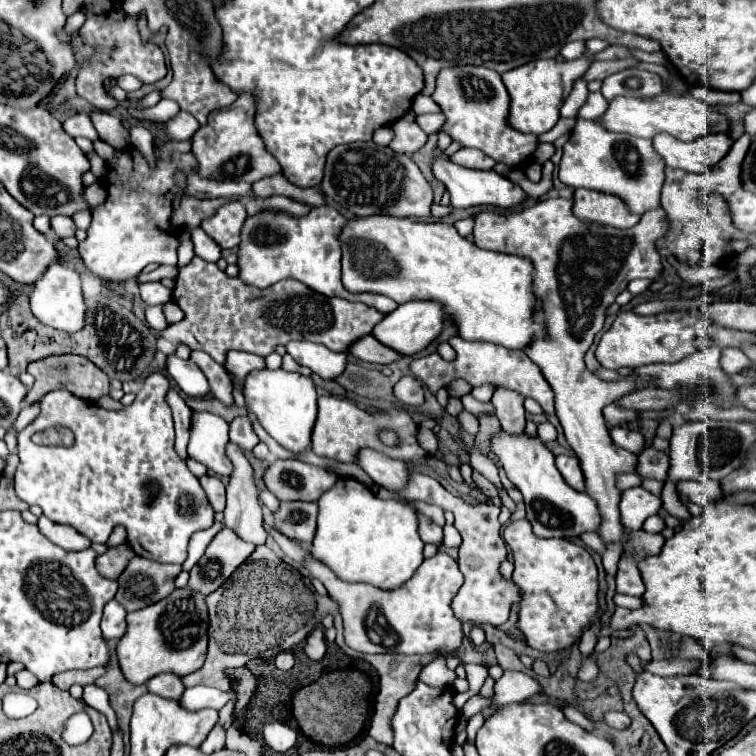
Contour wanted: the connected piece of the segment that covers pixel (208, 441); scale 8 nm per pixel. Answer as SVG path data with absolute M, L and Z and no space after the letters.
M193 411L191 415L191 439L187 453L217 475L233 473L233 465L225 455L225 445L229 441L227 429L227 421L219 415L207 411Z

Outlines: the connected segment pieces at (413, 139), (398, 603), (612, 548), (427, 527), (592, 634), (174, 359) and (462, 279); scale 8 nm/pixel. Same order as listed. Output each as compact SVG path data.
M397 119L393 125L391 125L395 137L393 141L389 143L389 147L397 153L413 153L417 149L423 147L423 143L427 141L427 135L425 131L417 125L417 123L409 123L409 121L403 121L403 119Z
M309 549L305 553L303 565L313 577L317 577L325 585L327 593L339 603L343 623L345 623L345 641L351 649L361 651L361 653L403 653L403 655L419 653L419 655L423 655L423 653L433 653L433 651L453 653L461 645L461 639L463 639L461 621L455 617L455 613L451 609L451 601L457 595L459 587L463 585L463 575L461 575L457 563L447 553L439 551L435 557L425 559L423 565L417 569L417 573L401 589L391 589L391 591L377 589L369 583L341 581L329 567L325 567L323 561L317 561L309 553Z
M611 543L611 545L607 545L607 551L603 553L603 567L605 567L607 577L609 577L609 575L615 577L619 559L621 559L621 545L619 545L619 543Z
M419 515L419 535L425 543L433 543L437 547L443 545L443 529L437 527L429 517Z
M597 623L595 627L591 627L591 629L587 629L587 631L583 633L581 643L579 643L579 649L581 649L581 653L583 653L583 655L593 653L595 643L597 643L597 633L599 633L601 629L603 629L603 623Z
M175 353L167 355L167 373L175 379L175 383L181 387L185 395L189 397L207 397L209 395L207 377L191 359L183 361Z
M361 217L349 219L339 233L343 251L343 285L353 293L381 293L393 301L407 303L413 299L437 299L443 303L449 319L457 323L459 335L467 341L489 341L507 349L523 349L537 335L533 325L533 307L537 305L531 291L531 263L521 257L483 251L467 241L449 223L425 223L395 217Z

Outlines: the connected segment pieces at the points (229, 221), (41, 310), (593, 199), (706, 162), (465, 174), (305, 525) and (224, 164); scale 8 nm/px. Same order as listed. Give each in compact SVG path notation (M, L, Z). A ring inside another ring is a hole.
M233 201L219 207L211 219L205 219L201 223L201 229L211 239L215 239L223 249L231 249L231 247L237 247L239 243L239 233L241 233L245 217L247 217L247 211L243 203Z
M63 263L49 265L49 269L45 269L41 279L35 281L35 287L31 293L31 311L41 323L45 323L53 329L61 329L61 331L69 331L69 333L83 329L83 325L85 325L85 303L83 303L79 273L75 269L69 269Z
M575 189L573 213L585 221L603 223L617 229L629 229L641 219L637 213L629 213L629 207L621 201L621 197L591 189Z
M659 133L653 137L657 153L665 159L667 167L683 169L689 173L705 173L711 169L733 145L729 133L707 133L695 141L677 141L669 133Z
M441 155L431 161L431 173L437 181L445 185L445 189L451 195L451 205L453 207L477 207L477 205L495 205L495 207L513 207L525 199L523 189L509 181L507 177L495 173L495 171L481 171L481 169L465 169L457 163L453 163L447 155Z
M281 503L279 511L275 513L275 525L285 537L295 539L303 545L311 545L317 531L317 503Z
M243 93L231 107L215 111L209 117L209 123L205 127L201 127L193 135L193 153L195 153L197 161L199 161L201 177L213 177L217 181L247 181L247 183L255 183L255 181L259 181L263 177L281 173L279 161L265 149L265 143L263 143L261 135L257 133L257 127L255 127L255 97L251 93Z

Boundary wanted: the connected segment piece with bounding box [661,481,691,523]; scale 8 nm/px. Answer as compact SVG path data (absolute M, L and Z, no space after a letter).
M666 481L661 492L661 499L662 507L669 514L680 519L682 523L691 517L687 507L679 500L676 485Z

